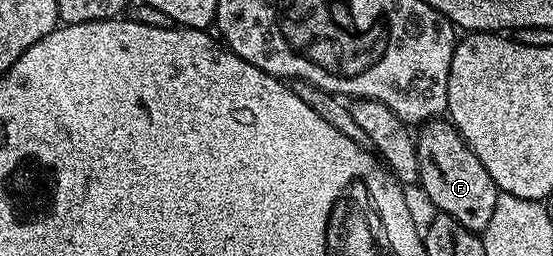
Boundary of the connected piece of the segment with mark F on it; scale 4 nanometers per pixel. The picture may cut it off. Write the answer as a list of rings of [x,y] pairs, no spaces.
[[[446,119],[427,121],[417,130],[418,158],[420,171],[418,185],[426,192],[426,197],[439,213],[446,213],[456,223],[474,233],[481,234],[492,220],[492,211],[496,207],[496,199],[500,192],[494,184],[492,175],[484,171],[484,163],[476,159],[476,155],[466,145],[465,139]]]

